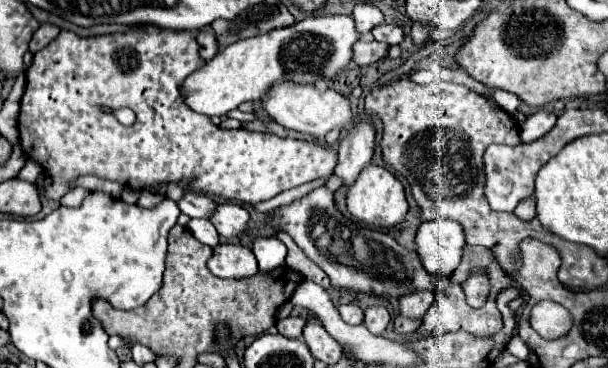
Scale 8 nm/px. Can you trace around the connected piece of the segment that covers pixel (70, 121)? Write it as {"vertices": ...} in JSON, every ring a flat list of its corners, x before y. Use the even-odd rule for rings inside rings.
{"vertices":[[145,26,127,34,81,38,75,32,61,30,49,46,33,54,33,62,25,72,27,84,17,118,19,142,25,156,37,162,49,178,43,196,59,202,61,196,73,190,71,184,79,176,93,174,103,180,119,182,129,190,145,190,153,188,153,184,183,180,193,192,257,204,319,176,331,176,337,162,337,152,327,144,279,138,275,134,249,132,245,128,225,130,215,126,209,116,193,112,185,104,181,86,185,78,201,66,205,66,205,60,199,56,199,44,193,32,173,32],[117,108,131,108,137,116,135,124,123,126,111,112]]}

